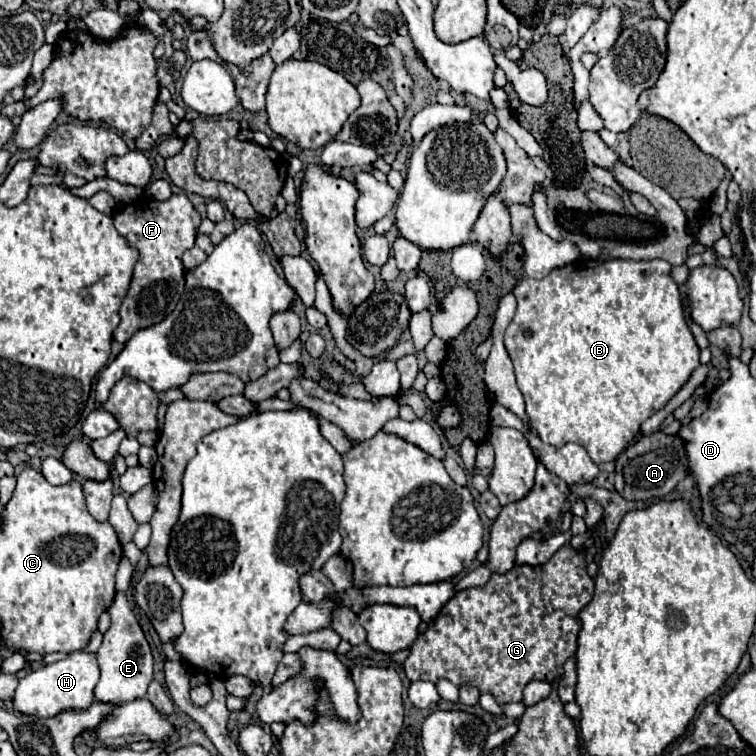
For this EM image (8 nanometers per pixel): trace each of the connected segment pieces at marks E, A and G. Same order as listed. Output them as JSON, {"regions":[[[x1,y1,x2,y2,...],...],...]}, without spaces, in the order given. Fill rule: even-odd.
{"regions":[[[118,592,112,606,108,608,110,616,112,616,112,626,108,628,108,632,104,634,102,646,98,648,96,656,98,656,98,666,100,666,100,680,94,688,94,698,98,702,108,702,108,704,124,704,136,698,144,698,146,696,146,688,152,682,152,652,150,646,144,638,144,632,140,628,140,624,136,622,128,600,124,596,124,592]],[[662,432,642,436,616,458,616,492,626,500,640,502,666,496,680,480,686,478,686,466,684,442,678,436,664,436]],[[564,544,546,564,542,566,514,566,512,570,508,570,506,574,492,574,492,578,484,584,484,586,478,586,478,588,468,588,468,590,462,590,458,592,452,600,448,600,448,604,440,610,440,616,436,616,436,626,432,624,414,644,412,644,412,650,408,654,408,658,404,660,404,672,408,676,410,682,416,682,416,680,430,680,430,682,436,682,440,678,446,678,450,680,452,684,456,686,476,686,478,692,488,692,496,698,498,704,510,704,510,702,520,702,522,700,522,692,524,692,524,686,532,680,546,680,546,682,552,682,556,680,556,676,562,674,562,666,566,662,566,658,572,658,574,652,576,652,576,638,578,638,578,630,580,630,580,622,576,620,578,612,592,600,592,592,594,592,594,580,588,576,586,572,586,560,584,560,584,548,582,550,574,550,568,544]]]}

